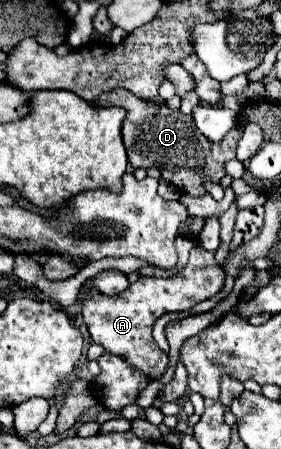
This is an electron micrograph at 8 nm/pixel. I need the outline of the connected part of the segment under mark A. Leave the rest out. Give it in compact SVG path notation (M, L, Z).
M194 246L190 252L188 264L170 278L140 278L138 282L130 284L122 294L116 296L102 296L94 294L92 298L84 300L82 316L88 326L88 332L96 344L102 344L106 352L118 354L128 360L134 368L142 370L146 376L156 378L166 372L168 356L156 346L152 338L154 322L166 314L176 310L190 310L194 304L212 298L224 286L224 270L214 260L214 252L204 250L202 246Z

